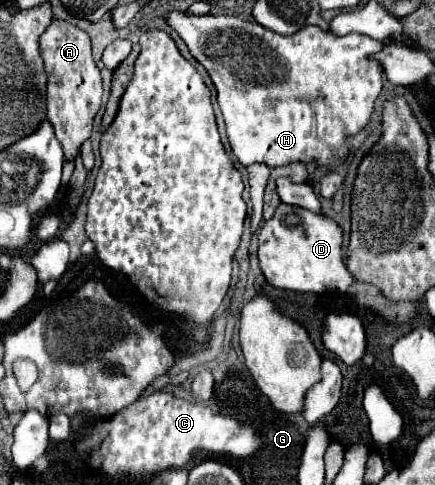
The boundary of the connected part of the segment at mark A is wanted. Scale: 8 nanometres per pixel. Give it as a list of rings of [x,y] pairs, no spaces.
[[[52,20],[40,38],[40,46],[48,72],[48,122],[64,148],[66,160],[76,160],[80,146],[92,136],[94,116],[102,104],[102,76],[98,66],[92,62],[88,34],[74,24]]]

